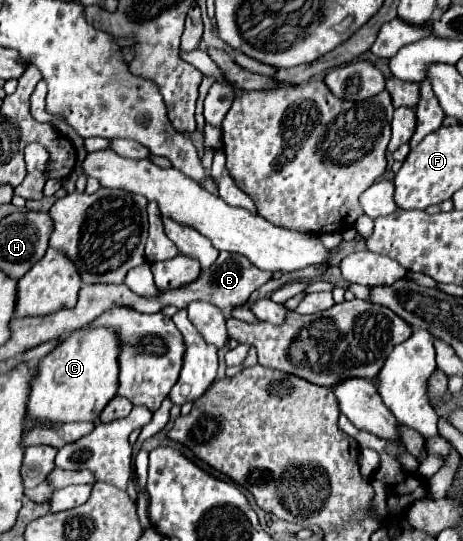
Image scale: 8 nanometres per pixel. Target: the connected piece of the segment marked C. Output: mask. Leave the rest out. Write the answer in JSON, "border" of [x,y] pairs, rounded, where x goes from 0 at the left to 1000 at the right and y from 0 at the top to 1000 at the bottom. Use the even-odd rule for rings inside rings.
{"border":[[[184,604],[127,627],[123,641],[84,664],[67,704],[58,767],[89,782],[205,778],[253,726],[257,623],[235,604]]]}

